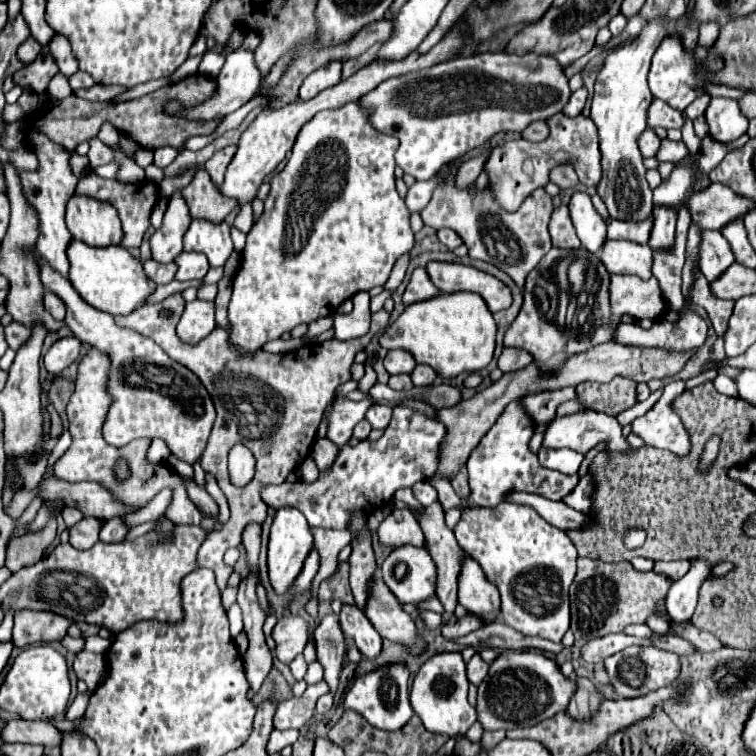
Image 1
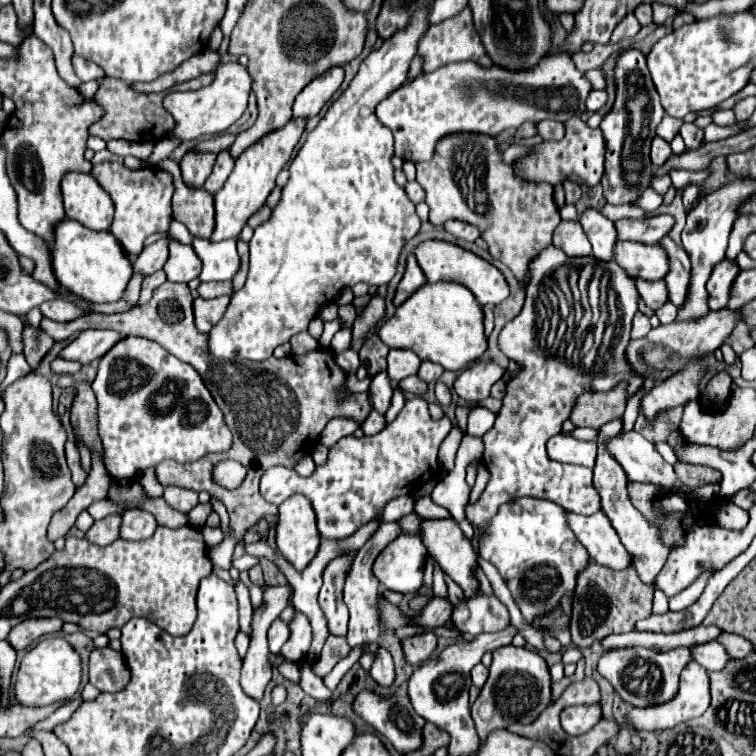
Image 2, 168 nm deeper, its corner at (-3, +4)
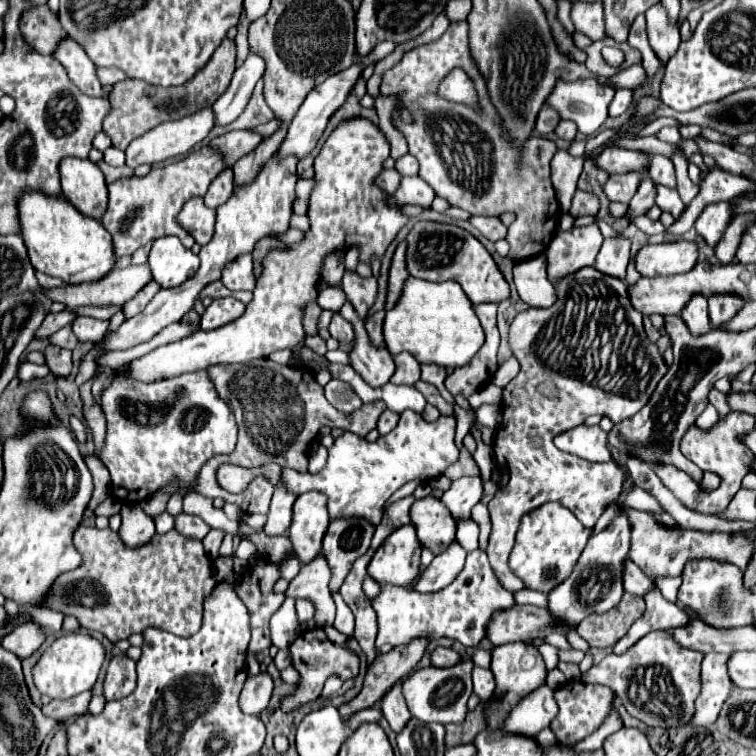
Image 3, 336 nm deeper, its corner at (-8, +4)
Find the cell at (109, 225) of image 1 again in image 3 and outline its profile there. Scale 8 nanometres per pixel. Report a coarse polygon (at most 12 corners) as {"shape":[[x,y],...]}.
{"shape":[[89,159],[59,161],[61,191],[83,215],[101,219],[107,185]]}

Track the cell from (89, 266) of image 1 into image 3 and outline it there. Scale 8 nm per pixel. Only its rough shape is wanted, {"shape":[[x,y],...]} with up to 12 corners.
{"shape":[[65,197],[17,199],[31,265],[69,285],[115,265],[109,233]]}

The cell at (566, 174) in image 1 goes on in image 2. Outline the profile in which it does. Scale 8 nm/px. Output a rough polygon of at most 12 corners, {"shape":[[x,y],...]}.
{"shape":[[564,181],[566,203],[580,199],[580,185]]}

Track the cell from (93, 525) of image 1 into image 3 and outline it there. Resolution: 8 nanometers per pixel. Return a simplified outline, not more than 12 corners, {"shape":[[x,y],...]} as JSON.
{"shape":[[123,505],[119,537],[141,547],[155,523],[139,505]]}

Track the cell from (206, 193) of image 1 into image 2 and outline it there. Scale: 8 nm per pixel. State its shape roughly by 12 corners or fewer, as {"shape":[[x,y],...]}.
{"shape":[[165,159],[169,172],[175,187],[174,219],[196,237],[214,231],[214,197],[188,189],[179,163]]}

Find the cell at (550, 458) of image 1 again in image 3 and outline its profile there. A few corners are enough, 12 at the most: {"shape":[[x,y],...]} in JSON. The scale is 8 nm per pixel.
{"shape":[[579,425],[555,437],[557,449],[589,459],[611,459],[607,433]]}

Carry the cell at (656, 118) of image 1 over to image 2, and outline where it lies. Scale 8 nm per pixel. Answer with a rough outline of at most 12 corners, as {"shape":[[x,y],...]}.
{"shape":[[682,123],[680,135],[688,149],[702,145],[704,131]]}

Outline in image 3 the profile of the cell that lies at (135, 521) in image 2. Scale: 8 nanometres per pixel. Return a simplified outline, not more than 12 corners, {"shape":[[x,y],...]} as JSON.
{"shape":[[169,513],[155,517],[157,533],[163,535],[175,527]]}

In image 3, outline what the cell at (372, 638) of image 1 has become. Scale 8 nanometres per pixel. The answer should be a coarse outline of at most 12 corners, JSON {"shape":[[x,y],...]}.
{"shape":[[401,683],[385,695],[381,711],[395,733],[411,715],[401,695]]}

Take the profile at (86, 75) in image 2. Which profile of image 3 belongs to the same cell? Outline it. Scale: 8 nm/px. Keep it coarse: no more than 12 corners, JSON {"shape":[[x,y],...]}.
{"shape":[[97,69],[97,75],[105,87],[127,79],[121,69]]}

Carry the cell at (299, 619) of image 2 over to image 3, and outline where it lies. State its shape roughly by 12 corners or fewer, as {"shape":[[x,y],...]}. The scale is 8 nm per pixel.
{"shape":[[321,627],[289,645],[297,689],[281,699],[291,713],[321,695],[329,677],[355,679],[359,655],[331,643]]}

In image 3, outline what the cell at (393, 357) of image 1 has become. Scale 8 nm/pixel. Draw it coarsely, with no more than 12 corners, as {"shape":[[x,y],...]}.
{"shape":[[399,353],[391,383],[415,385],[421,379],[419,361]]}

